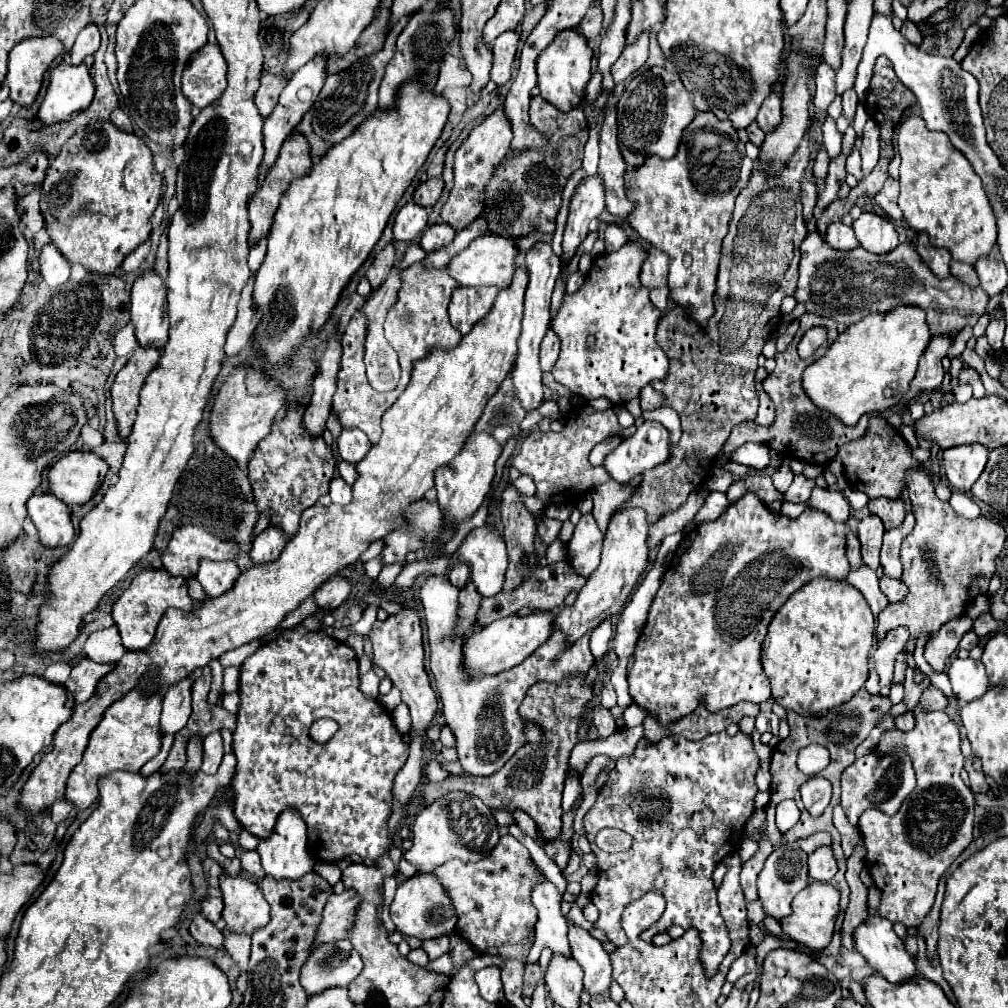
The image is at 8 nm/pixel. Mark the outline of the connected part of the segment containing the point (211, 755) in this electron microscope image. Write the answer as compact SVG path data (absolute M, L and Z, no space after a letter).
M211 732L209 736L203 738L203 764L201 772L205 774L215 774L223 758L223 740L219 732Z

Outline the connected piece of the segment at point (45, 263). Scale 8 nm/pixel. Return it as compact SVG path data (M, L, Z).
M53 244L43 246L39 254L39 274L49 288L57 288L69 280L71 266Z

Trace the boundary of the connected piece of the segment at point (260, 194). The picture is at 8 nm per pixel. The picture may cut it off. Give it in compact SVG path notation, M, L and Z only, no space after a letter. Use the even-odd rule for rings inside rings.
M293 132L281 146L279 156L275 160L275 164L271 166L271 170L267 172L267 176L261 182L261 188L255 192L255 196L251 196L249 200L249 220L251 220L251 230L249 230L249 242L257 242L261 238L265 238L271 230L271 218L275 216L275 210L279 208L279 198L285 194L287 186L295 180L301 178L303 174L307 174L311 170L313 162L311 162L311 154L309 154L309 142L305 140L303 134Z

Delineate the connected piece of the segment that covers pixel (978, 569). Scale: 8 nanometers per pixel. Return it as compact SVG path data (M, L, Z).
M925 466L907 470L905 484L915 514L915 530L903 540L901 546L901 562L903 562L901 580L907 584L909 594L901 602L889 604L883 612L879 612L877 628L875 628L877 642L881 642L887 636L887 632L891 632L893 628L905 626L909 630L909 640L903 652L895 658L891 684L905 682L907 656L915 652L915 644L921 636L931 640L945 622L957 620L965 614L965 610L973 602L971 588L975 586L975 580L979 586L979 594L987 594L989 580L995 576L993 560L1003 550L1007 538L1003 526L997 524L995 520L985 516L979 516L975 520L963 518L955 514L949 502L939 500L935 496L931 472Z

